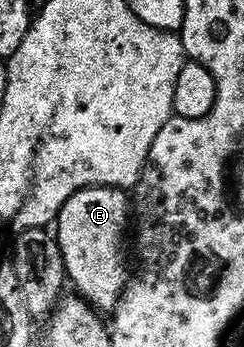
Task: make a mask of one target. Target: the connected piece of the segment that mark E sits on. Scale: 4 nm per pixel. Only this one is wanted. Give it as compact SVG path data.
M92 186L91 188L81 188L76 190L76 194L72 194L72 198L68 198L68 202L64 202L64 206L60 206L58 218L56 221L56 235L58 237L58 245L60 246L60 254L64 258L64 266L66 274L71 285L75 284L77 291L81 293L85 299L89 300L94 305L95 309L113 310L118 305L118 299L122 296L122 289L125 288L128 279L128 268L126 272L126 256L122 253L122 243L127 243L128 240L128 196L123 189L109 188L108 186Z

